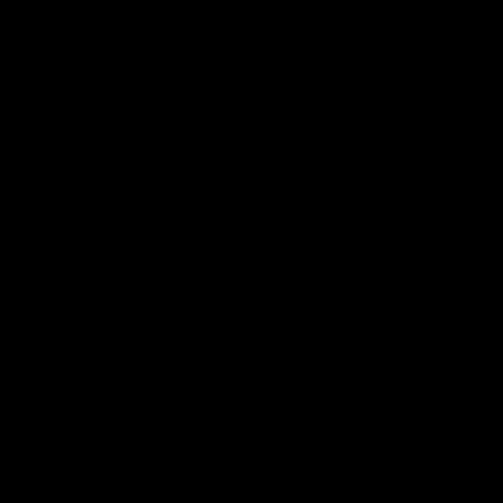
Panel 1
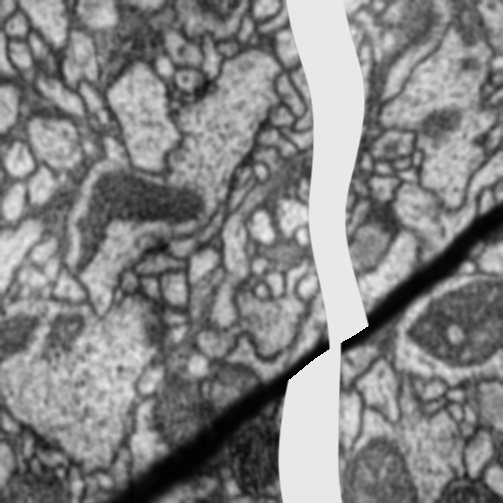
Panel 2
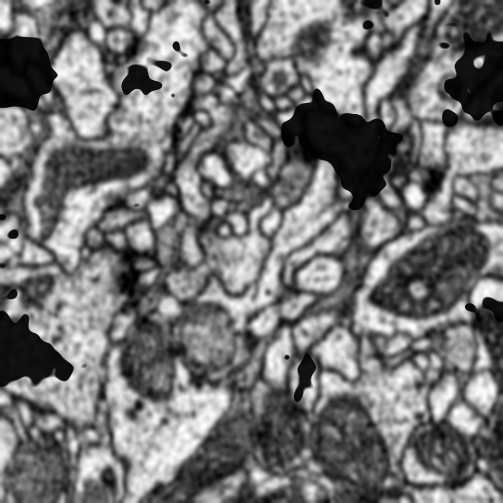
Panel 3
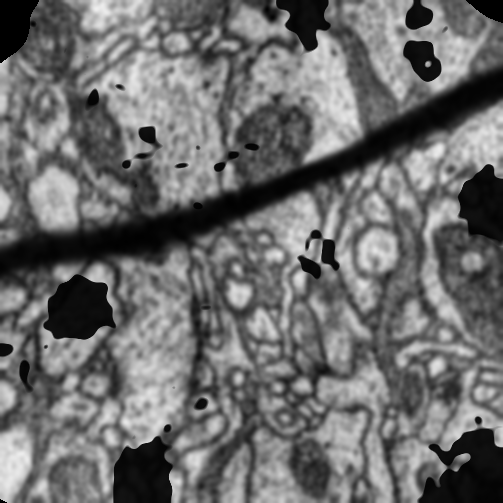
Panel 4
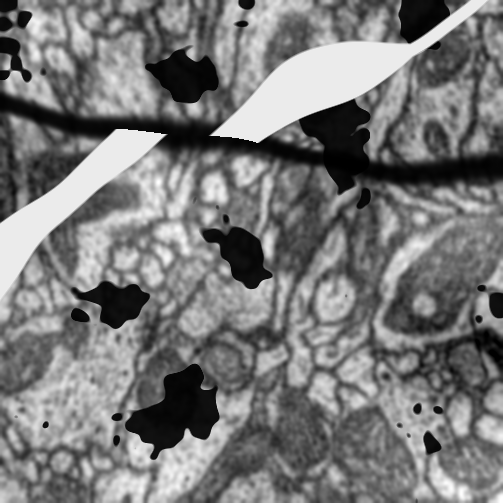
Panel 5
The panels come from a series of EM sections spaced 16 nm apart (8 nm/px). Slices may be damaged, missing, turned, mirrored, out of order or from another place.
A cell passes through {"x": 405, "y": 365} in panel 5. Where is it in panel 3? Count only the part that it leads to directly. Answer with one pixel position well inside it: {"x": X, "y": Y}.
{"x": 389, "y": 347}

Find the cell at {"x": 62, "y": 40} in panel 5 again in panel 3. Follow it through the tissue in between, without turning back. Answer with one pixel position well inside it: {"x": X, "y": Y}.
{"x": 114, "y": 15}

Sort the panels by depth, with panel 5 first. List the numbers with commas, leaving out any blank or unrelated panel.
5, 4, 3, 2

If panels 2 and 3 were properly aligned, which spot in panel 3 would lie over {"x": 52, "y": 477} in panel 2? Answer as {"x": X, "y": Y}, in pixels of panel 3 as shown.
{"x": 52, "y": 443}

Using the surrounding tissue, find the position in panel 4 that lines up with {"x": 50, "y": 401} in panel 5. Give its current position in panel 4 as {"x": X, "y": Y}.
{"x": 139, "y": 104}

